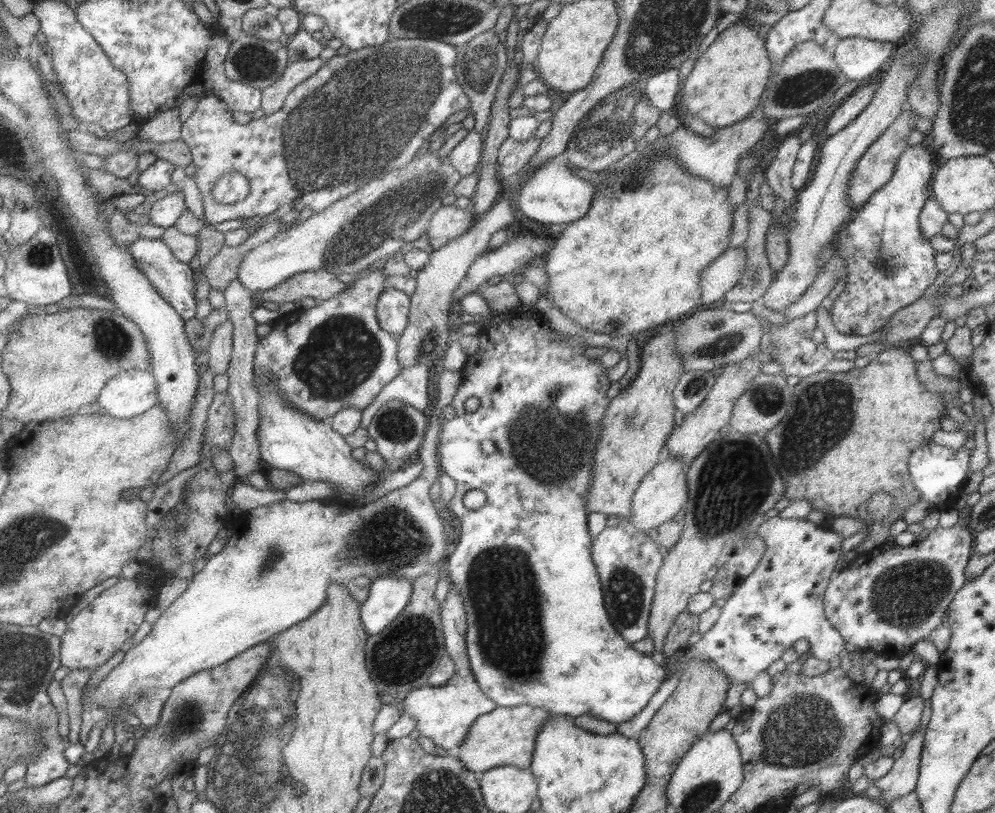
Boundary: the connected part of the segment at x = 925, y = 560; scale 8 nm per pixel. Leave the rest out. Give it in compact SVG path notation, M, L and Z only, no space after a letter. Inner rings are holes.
M956 524L947 529L937 525L927 534L925 540L911 546L891 544L874 552L859 553L828 582L823 595L824 613L845 643L853 644L855 649L871 650L875 655L901 657L945 619L949 603L966 581L964 570L973 554L974 536Z

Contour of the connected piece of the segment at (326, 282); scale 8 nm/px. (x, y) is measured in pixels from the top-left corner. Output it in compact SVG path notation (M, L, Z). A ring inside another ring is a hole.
M328 270L302 272L282 282L273 290L255 292L258 303L273 301L298 302L310 296L315 302L329 300L343 294L355 282L341 282L335 273Z

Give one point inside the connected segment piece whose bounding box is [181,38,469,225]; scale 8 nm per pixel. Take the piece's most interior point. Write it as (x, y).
(363, 114)

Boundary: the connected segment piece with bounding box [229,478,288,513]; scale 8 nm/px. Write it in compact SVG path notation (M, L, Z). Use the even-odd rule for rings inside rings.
M241 479L232 487L229 504L236 505L243 512L248 512L260 506L269 506L270 504L287 499L288 494L285 490L269 488L259 490L255 485L246 483Z

